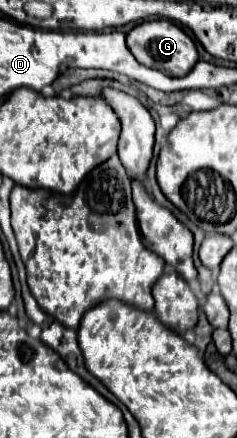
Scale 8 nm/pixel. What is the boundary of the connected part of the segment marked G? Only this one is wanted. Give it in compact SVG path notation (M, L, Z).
M164 18L148 20L148 22L134 26L126 34L126 42L128 42L130 52L134 54L134 58L140 64L144 64L148 68L156 68L168 76L184 76L198 62L198 50L196 50L196 44L192 42L192 38L180 26L176 26L174 22L164 20Z

